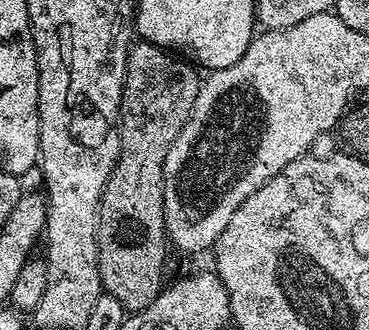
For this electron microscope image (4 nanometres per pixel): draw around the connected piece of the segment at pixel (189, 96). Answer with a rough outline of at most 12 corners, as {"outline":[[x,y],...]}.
{"outline":[[128,48],[120,156],[102,189],[101,288],[146,309],[166,283],[164,158],[202,75]]}

